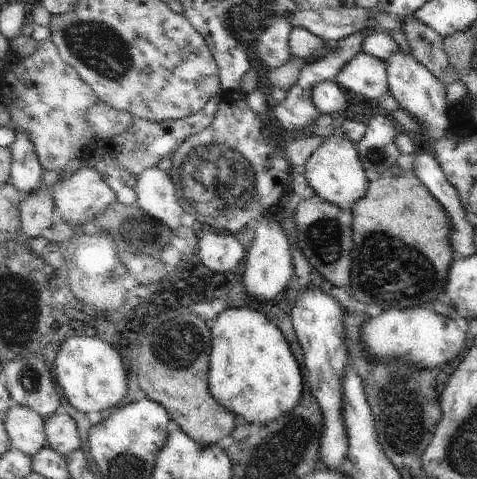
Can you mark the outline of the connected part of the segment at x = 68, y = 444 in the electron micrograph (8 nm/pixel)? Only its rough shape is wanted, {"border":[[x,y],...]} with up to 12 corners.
{"border":[[64,412],[44,420],[47,444],[66,458],[80,448],[76,421]]}

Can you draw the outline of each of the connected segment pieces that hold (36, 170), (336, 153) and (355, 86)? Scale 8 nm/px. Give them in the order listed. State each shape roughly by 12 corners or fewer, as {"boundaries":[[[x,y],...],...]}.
{"boundaries":[[[16,130],[9,182],[26,196],[43,187],[43,168]],[[340,132],[305,162],[312,190],[338,208],[366,196],[357,145]],[[360,51],[334,82],[370,100],[390,94],[386,62]]]}

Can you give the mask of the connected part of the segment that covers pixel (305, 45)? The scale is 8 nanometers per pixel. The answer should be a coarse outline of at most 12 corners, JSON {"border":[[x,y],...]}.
{"border":[[294,26],[289,33],[291,57],[313,62],[336,46]]}

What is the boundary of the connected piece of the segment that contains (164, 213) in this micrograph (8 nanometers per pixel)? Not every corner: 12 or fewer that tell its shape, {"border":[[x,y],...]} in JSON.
{"border":[[146,168],[138,208],[176,232],[187,207],[168,171]]}

